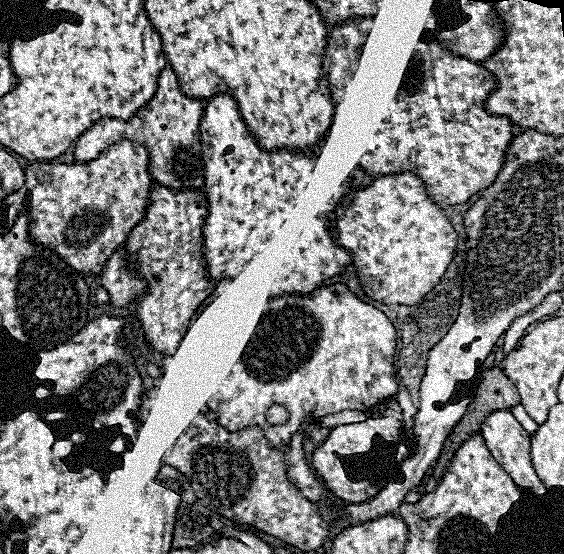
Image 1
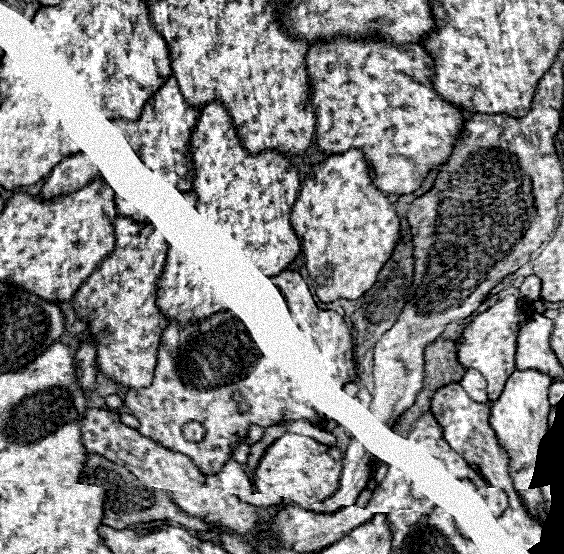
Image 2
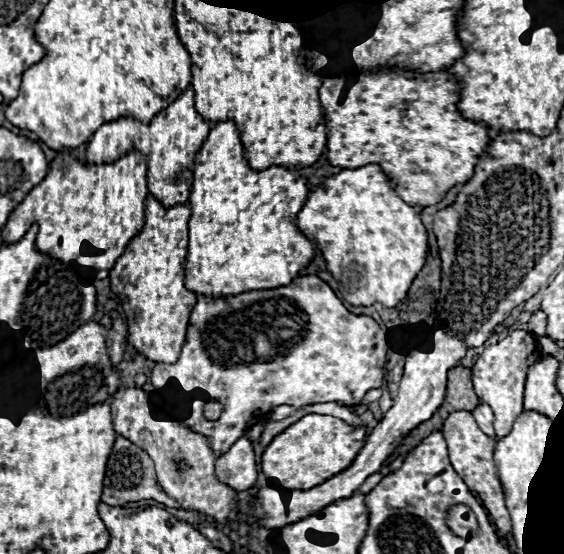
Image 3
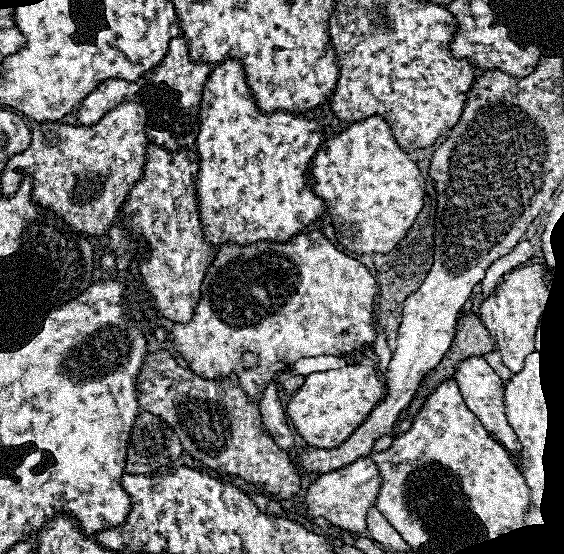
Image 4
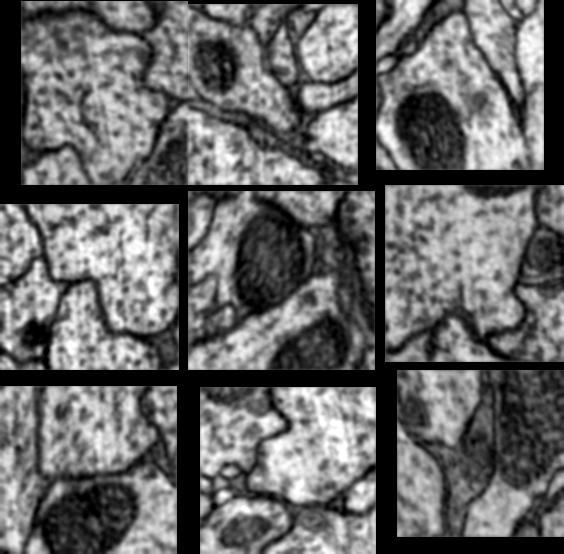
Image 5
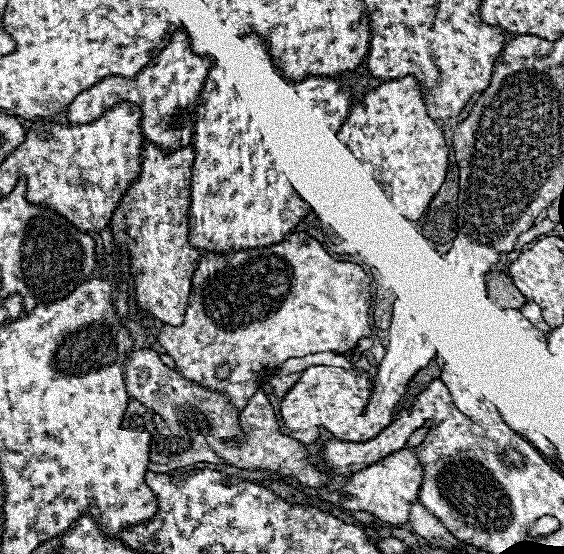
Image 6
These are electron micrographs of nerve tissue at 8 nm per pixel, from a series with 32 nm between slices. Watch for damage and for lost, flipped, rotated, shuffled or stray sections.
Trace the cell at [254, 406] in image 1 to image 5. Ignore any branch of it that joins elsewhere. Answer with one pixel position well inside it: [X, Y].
[108, 537]

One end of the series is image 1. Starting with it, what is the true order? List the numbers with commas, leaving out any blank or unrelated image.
1, 4, 5, 6, 3, 2

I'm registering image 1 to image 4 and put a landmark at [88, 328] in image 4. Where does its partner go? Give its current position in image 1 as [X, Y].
[84, 368]

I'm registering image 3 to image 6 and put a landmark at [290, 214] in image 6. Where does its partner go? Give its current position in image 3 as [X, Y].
[297, 255]

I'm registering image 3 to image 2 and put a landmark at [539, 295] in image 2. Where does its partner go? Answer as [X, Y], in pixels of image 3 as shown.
[545, 331]

